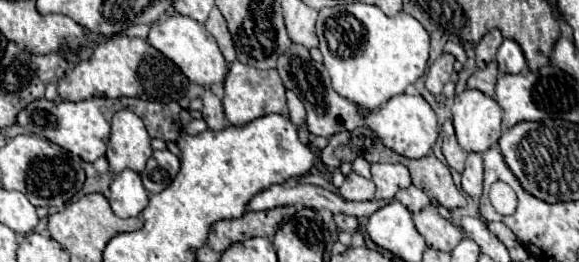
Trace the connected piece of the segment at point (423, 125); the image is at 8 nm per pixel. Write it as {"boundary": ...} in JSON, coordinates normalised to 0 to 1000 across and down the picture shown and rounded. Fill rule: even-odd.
{"boundary":[[[706,359],[679,366],[665,405],[658,405],[651,420],[641,420],[641,427],[630,427],[627,450],[630,450],[630,473],[651,511],[651,527],[668,565],[675,565],[679,580],[686,580],[699,603],[737,595],[744,580],[755,519],[758,519],[755,435],[741,405],[741,389],[724,359],[717,359],[717,366],[706,366]]]}

